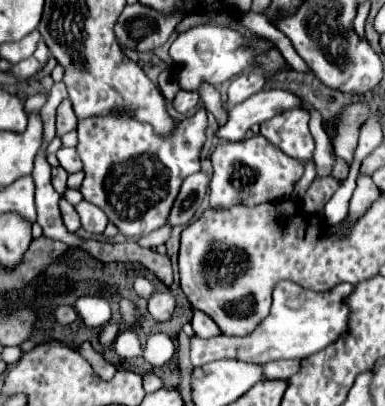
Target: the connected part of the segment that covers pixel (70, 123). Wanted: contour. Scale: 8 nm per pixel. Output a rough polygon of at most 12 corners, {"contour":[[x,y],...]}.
{"contour":[[71,102],[57,108],[57,136],[77,128]]}

